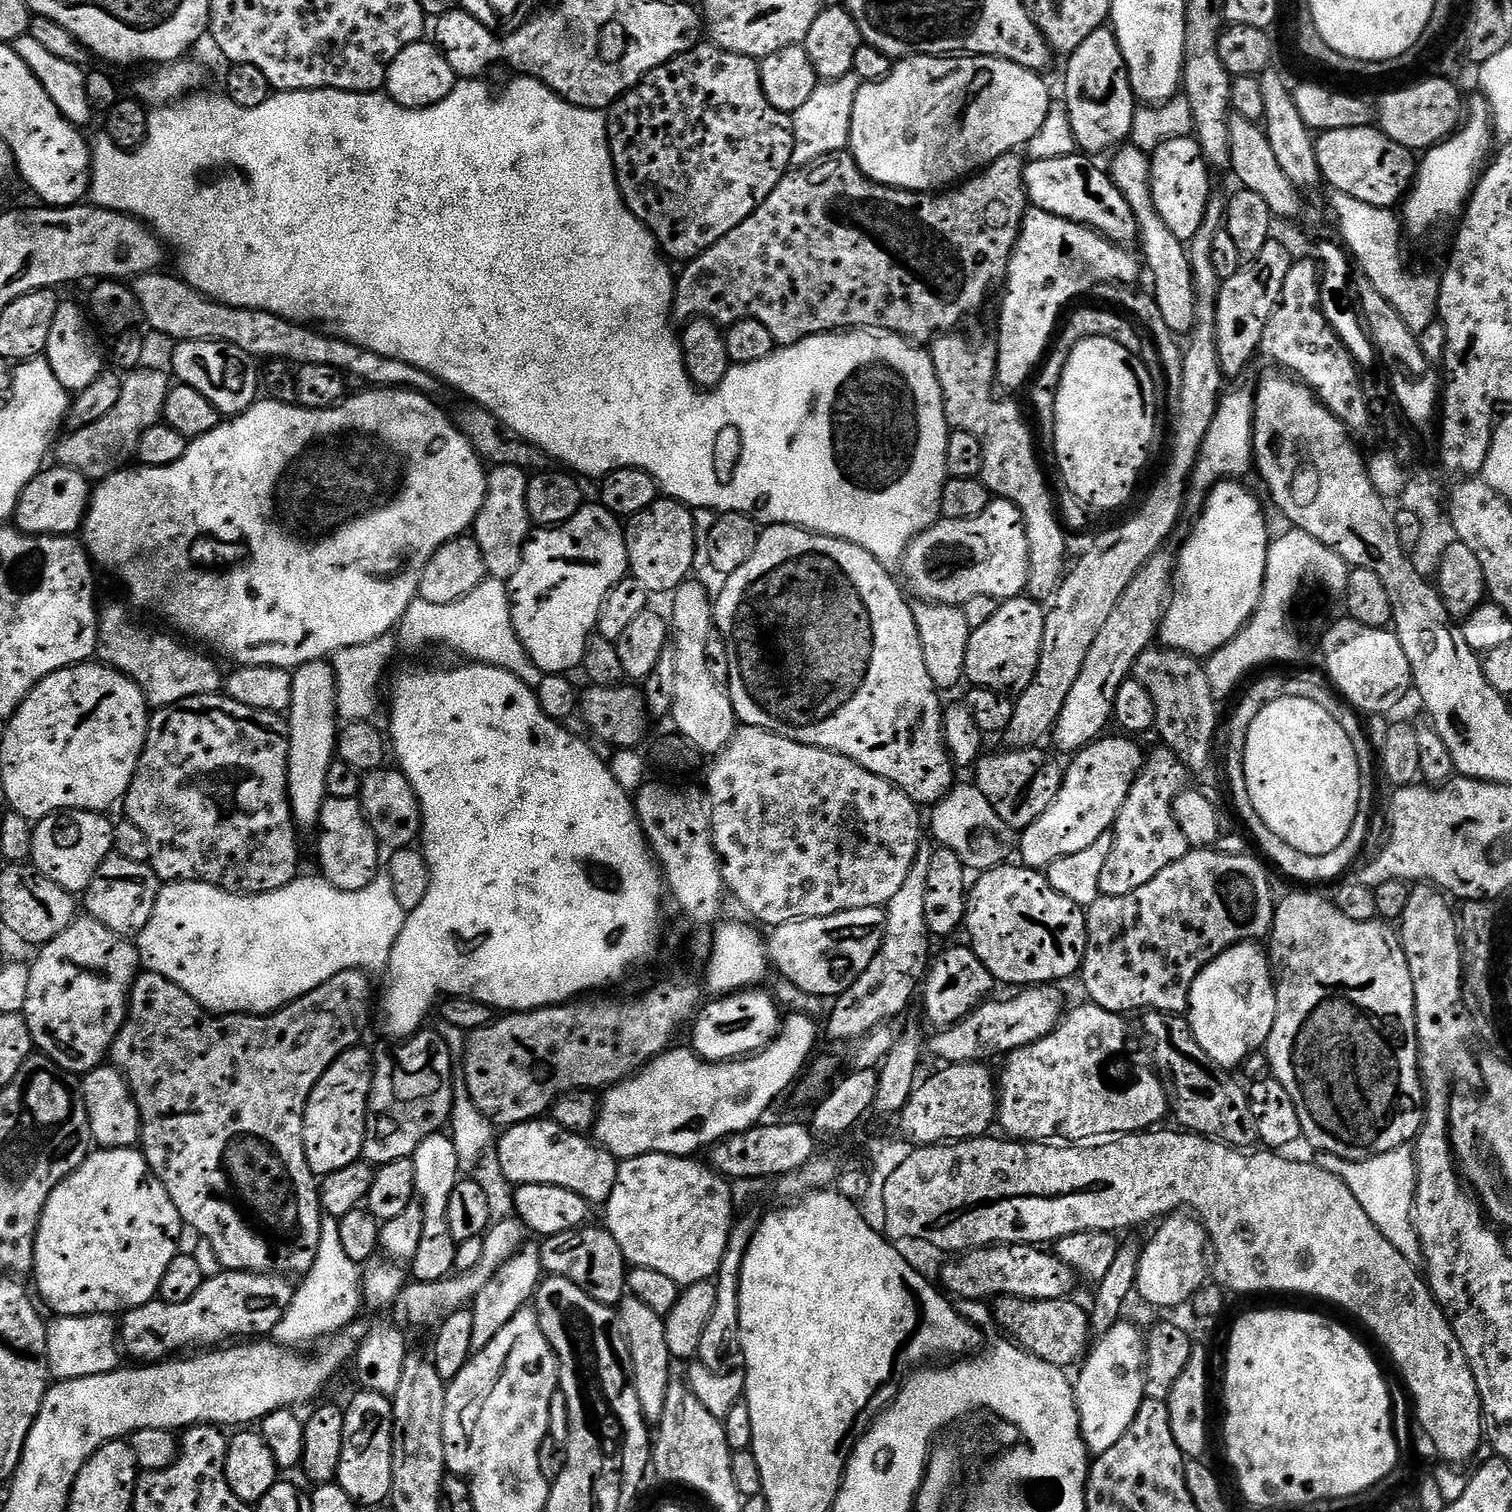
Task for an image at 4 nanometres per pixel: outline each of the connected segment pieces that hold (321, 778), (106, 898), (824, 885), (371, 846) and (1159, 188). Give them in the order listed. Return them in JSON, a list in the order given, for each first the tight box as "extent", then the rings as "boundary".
[{"extent":[287,660,338,801],"boundary":[[[315,660],[295,669],[292,677],[294,698],[287,713],[290,747],[288,750],[288,794],[293,801],[329,799],[327,776],[338,756],[338,713],[336,671],[331,663]]]},{"extent":[87,854,162,937],"boundary":[[[113,854],[104,860],[87,890],[87,915],[93,916],[119,936],[135,937],[143,932],[144,927],[150,922],[160,897],[161,887],[162,881],[152,869],[151,863],[134,862],[125,856]]]},{"extent":[706,727,922,925],"boundary":[[[741,727],[728,747],[719,753],[715,760],[716,765],[709,770],[708,784],[706,783],[706,790],[712,801],[712,836],[716,841],[716,850],[722,857],[727,887],[731,893],[733,890],[737,898],[748,907],[750,915],[757,916],[764,924],[789,923],[788,925],[791,925],[793,921],[833,916],[846,910],[887,906],[894,898],[894,894],[902,890],[902,884],[906,882],[912,864],[916,861],[916,851],[922,839],[921,809],[916,801],[897,788],[895,784],[866,770],[863,764],[855,764],[848,756],[841,756],[840,753],[832,752],[829,748],[815,748],[812,744],[799,744],[797,740],[780,736],[766,728]]]},{"extent":[323,798,382,892],"boundary":[[[333,798],[329,799],[323,808],[324,834],[328,850],[324,858],[325,870],[323,869],[326,878],[336,888],[351,892],[357,892],[370,886],[382,868],[382,860],[380,864],[382,845],[376,839],[372,827],[368,825],[368,819],[364,817],[364,809],[355,799]]]},{"extent":[1151,136,1212,242],"boundary":[[[1192,136],[1167,140],[1151,157],[1151,168],[1152,197],[1155,200],[1157,211],[1173,234],[1183,242],[1190,241],[1191,236],[1196,236],[1200,232],[1200,226],[1208,208],[1208,199],[1212,196],[1212,180],[1208,177],[1210,167],[1204,159],[1198,140]]]}]

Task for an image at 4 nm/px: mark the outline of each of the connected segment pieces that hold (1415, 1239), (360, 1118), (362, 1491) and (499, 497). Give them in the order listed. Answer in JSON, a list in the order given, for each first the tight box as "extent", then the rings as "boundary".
[{"extent":[1318,1147,1421,1260],"boundary":[[[1407,1147],[1383,1152],[1381,1156],[1369,1156],[1366,1160],[1343,1160],[1327,1154],[1319,1157],[1318,1163],[1327,1172],[1340,1177],[1378,1230],[1407,1260],[1421,1259],[1419,1234],[1413,1221],[1413,1204],[1416,1201],[1416,1158]]]},{"extent":[304,1046,376,1177],"boundary":[[[357,1046],[344,1052],[322,1074],[314,1086],[304,1111],[304,1149],[308,1165],[317,1177],[329,1176],[357,1163],[365,1155],[368,1137],[368,1103],[372,1100],[372,1079],[376,1076],[376,1064],[372,1052],[365,1046]]]},{"extent":[335,1390,398,1508],"boundary":[[[367,1390],[361,1391],[361,1396],[356,1396],[353,1398],[352,1400],[352,1408],[354,1411],[356,1412],[364,1412],[364,1425],[361,1426],[360,1429],[357,1430],[356,1433],[353,1434],[353,1432],[351,1433],[351,1435],[349,1435],[347,1437],[347,1439],[345,1439],[344,1441],[344,1449],[341,1452],[341,1462],[340,1465],[337,1468],[337,1472],[336,1472],[336,1477],[335,1479],[338,1481],[340,1488],[342,1490],[346,1490],[349,1498],[351,1498],[351,1500],[355,1500],[357,1505],[363,1506],[364,1504],[366,1507],[368,1508],[376,1508],[379,1506],[380,1503],[385,1501],[387,1501],[389,1499],[389,1497],[391,1497],[393,1491],[394,1491],[394,1485],[396,1482],[396,1462],[398,1459],[398,1424],[396,1421],[396,1424],[394,1421],[392,1421],[392,1408],[393,1408],[393,1412],[394,1412],[394,1404],[391,1404],[389,1399],[389,1397],[387,1395],[385,1395],[385,1393],[383,1392],[369,1392]]]},{"extent":[474,464,530,581],"boundary":[[[512,464],[493,467],[488,478],[488,498],[474,525],[474,539],[484,551],[484,559],[488,561],[488,571],[493,577],[502,581],[515,576],[520,568],[524,545],[530,536],[530,531],[528,532],[529,479],[529,473]]]}]

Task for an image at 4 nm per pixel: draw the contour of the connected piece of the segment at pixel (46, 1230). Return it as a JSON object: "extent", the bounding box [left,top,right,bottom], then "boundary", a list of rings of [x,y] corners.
{"extent":[34,1148,182,1317],"boundary":[[[106,1148],[96,1150],[88,1159],[65,1178],[65,1180],[52,1191],[50,1198],[44,1207],[44,1213],[40,1215],[40,1224],[36,1228],[36,1259],[34,1261],[34,1273],[36,1272],[36,1288],[40,1291],[39,1299],[49,1304],[56,1311],[57,1317],[62,1316],[98,1316],[101,1314],[123,1314],[132,1308],[157,1299],[160,1283],[170,1266],[170,1262],[178,1254],[176,1243],[180,1240],[180,1228],[182,1221],[180,1212],[174,1206],[174,1202],[159,1176],[152,1171],[152,1165],[148,1163],[148,1157],[143,1151],[131,1148]]]}

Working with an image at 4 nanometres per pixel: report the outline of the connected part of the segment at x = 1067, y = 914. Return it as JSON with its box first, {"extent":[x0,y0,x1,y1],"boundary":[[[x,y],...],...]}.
{"extent":[966,866,1088,986],"boundary":[[[1003,866],[990,869],[987,872],[981,872],[975,877],[974,883],[970,888],[970,909],[966,917],[966,932],[972,935],[970,941],[971,947],[974,949],[976,957],[979,958],[990,970],[993,981],[1004,984],[1024,984],[1020,986],[1044,986],[1049,982],[1060,982],[1056,980],[1064,980],[1067,976],[1072,976],[1081,971],[1084,956],[1088,953],[1088,917],[1085,909],[1079,904],[1070,902],[1070,898],[1066,898],[1062,894],[1058,894],[1058,890],[1054,890],[1054,886],[1050,886],[1047,875],[1043,871],[1037,870],[1035,867],[1029,868],[1012,868],[1013,866]]]}

